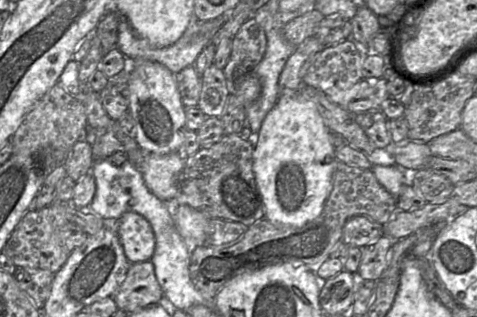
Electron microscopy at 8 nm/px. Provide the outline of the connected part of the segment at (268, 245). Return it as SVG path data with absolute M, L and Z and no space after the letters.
M337 161L333 175L333 188L327 198L322 213L313 221L301 227L274 224L263 218L256 221L245 230L243 236L228 245L203 245L191 248L190 278L195 288L208 300L213 300L221 287L230 279L245 272L256 270L268 265L279 263L311 265L323 263L331 254L337 243L343 239L343 228L348 219L357 215L364 215L385 225L397 211L396 198L391 195L377 180L371 169L363 169Z

